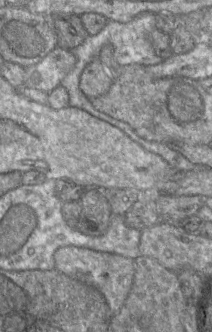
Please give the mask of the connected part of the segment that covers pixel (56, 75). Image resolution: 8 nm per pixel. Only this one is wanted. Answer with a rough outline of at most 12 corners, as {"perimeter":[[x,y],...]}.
{"perimeter":[[55,47],[26,68],[24,85],[49,93],[76,64]]}

